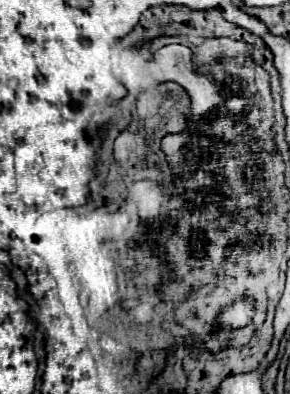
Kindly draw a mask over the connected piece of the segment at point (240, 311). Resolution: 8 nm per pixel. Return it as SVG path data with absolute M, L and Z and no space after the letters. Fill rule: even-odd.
M244 300L236 302L234 306L228 306L220 314L220 324L224 328L242 328L246 326L254 316L254 300Z

